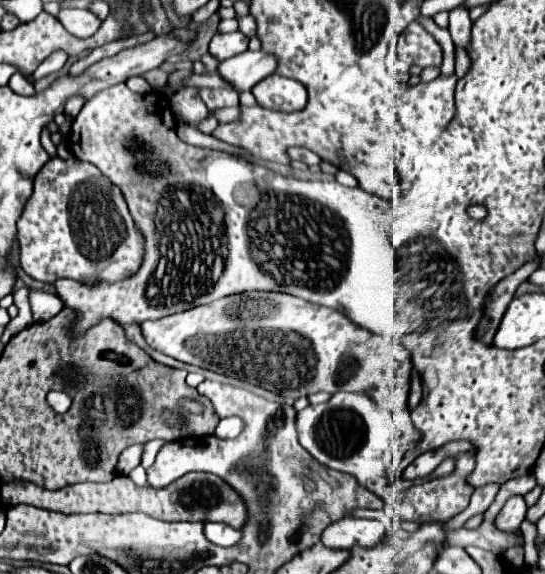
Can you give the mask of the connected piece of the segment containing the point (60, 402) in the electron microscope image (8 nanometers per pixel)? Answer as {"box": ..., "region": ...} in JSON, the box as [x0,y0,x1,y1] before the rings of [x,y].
{"box":[47,391,71,415],"region":[[[51,391],[47,395],[47,403],[51,405],[51,409],[55,413],[61,413],[63,415],[71,407],[71,397],[67,393],[63,393],[63,391]]]}

